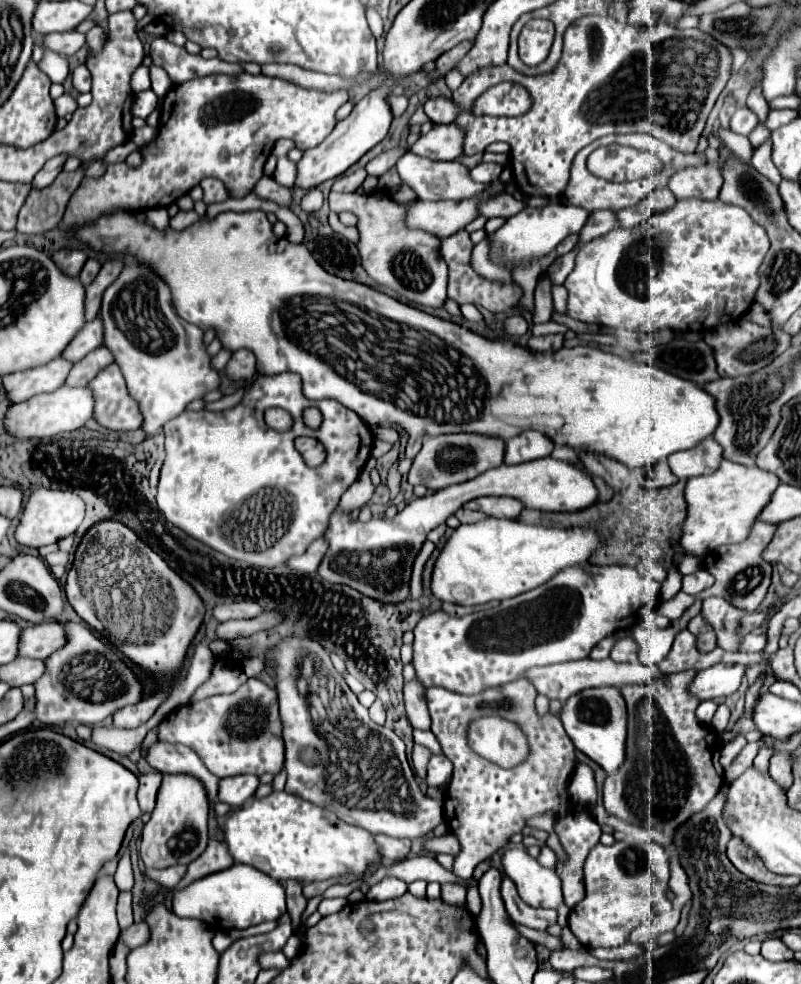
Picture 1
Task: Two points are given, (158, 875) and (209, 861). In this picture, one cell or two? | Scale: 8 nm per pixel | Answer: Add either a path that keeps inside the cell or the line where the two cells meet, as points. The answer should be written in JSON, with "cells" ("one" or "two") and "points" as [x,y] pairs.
{"cells":"two","points":[[174,890],[175,887],[177,887],[177,885],[185,878],[187,872],[187,865]]}

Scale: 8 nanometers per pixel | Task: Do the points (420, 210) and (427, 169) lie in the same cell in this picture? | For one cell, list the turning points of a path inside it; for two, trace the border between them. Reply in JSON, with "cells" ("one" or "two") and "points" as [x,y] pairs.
{"cells":"two","points":[[417,199],[427,201],[460,201],[474,197],[476,194],[483,192],[487,188],[487,185]]}

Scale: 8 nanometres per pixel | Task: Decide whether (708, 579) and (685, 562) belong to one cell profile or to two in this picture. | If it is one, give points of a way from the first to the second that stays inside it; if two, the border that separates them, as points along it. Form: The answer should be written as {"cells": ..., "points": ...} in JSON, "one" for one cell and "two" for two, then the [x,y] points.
{"cells":"two","points":[[683,577],[687,576],[688,574],[694,574],[694,572],[696,570],[699,570],[702,566]]}

